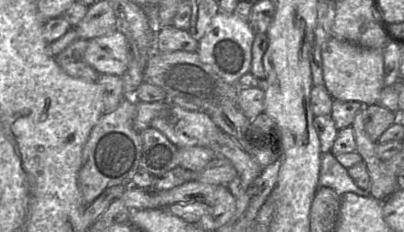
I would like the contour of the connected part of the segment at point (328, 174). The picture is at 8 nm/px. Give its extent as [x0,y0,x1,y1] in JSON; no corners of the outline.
[318,152,371,197]

